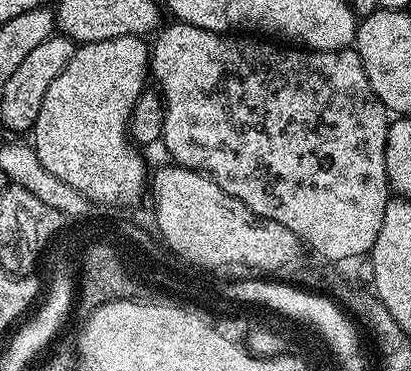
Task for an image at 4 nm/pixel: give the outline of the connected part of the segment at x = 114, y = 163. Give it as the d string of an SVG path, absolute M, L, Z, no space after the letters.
M117 37L116 39L93 41L87 45L79 44L74 50L72 59L68 59L64 71L60 71L60 75L56 75L56 79L52 79L52 87L48 87L48 92L44 94L44 103L40 107L40 115L36 115L36 123L32 130L32 144L36 155L40 159L40 163L44 163L44 167L48 167L48 171L52 171L52 175L56 175L56 179L64 179L64 183L68 183L68 187L76 187L76 191L83 193L91 203L98 204L99 201L102 205L130 205L133 201L141 199L142 192L145 189L147 192L148 169L146 173L146 161L138 154L141 152L139 152L128 136L128 122L136 99L140 96L142 90L147 88L149 68L150 45L143 38Z

